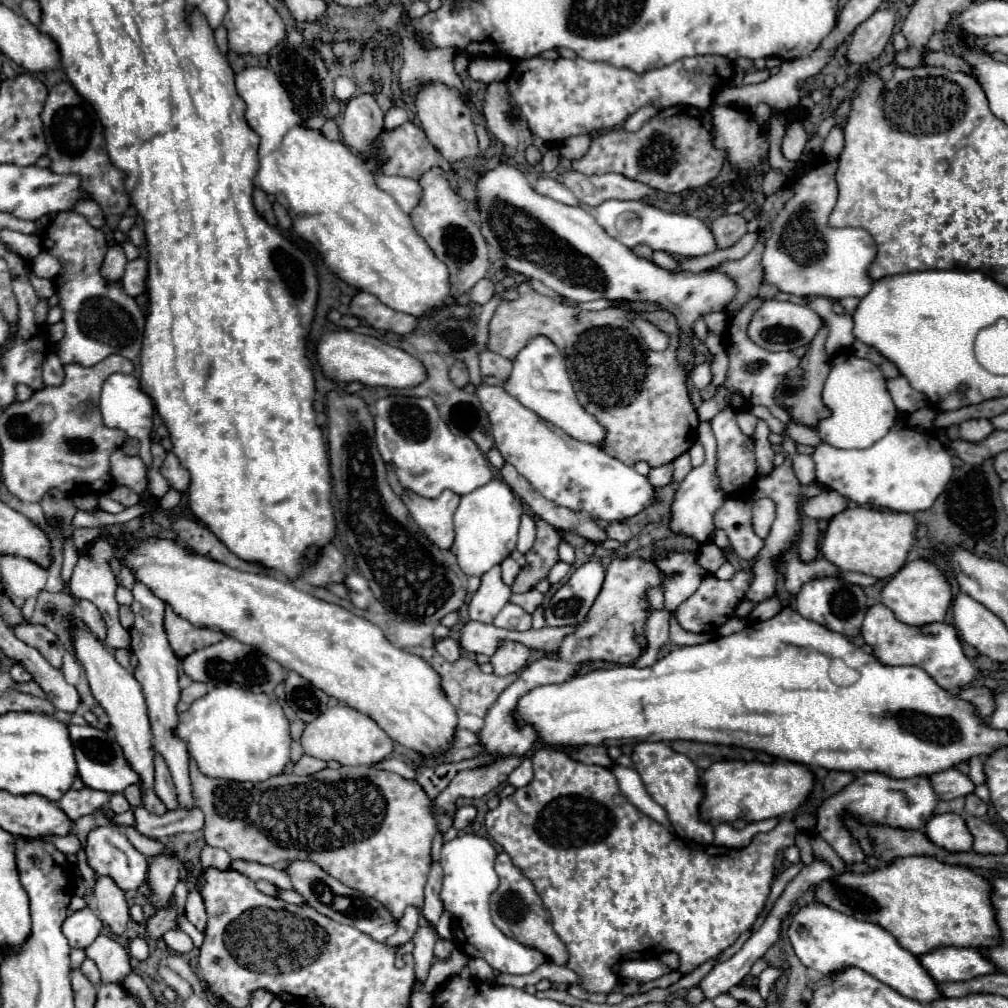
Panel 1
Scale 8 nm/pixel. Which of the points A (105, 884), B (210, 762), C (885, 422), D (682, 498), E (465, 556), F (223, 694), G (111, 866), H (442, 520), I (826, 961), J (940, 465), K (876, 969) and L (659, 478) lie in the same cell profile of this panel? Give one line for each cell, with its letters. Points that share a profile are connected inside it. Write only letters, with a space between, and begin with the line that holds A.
A
B F
C
D
E
G
H
I K
J
L

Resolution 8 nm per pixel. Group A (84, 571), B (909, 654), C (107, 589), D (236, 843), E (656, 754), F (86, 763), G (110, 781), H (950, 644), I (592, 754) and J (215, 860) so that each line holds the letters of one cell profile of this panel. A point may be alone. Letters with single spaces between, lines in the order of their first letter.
A C
B H
D
E
F G
I
J

